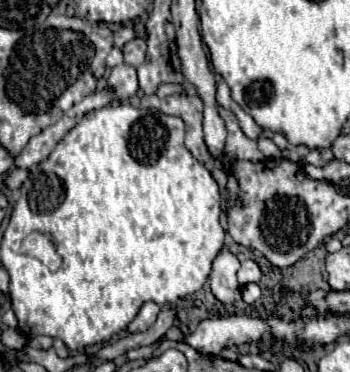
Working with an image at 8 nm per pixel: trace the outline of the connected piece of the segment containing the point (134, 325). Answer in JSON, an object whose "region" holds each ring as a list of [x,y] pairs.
{"region":[[[145,302],[139,310],[139,314],[135,316],[135,320],[127,326],[129,332],[145,332],[155,320],[157,320],[157,314],[159,314],[159,306],[155,302]]]}

